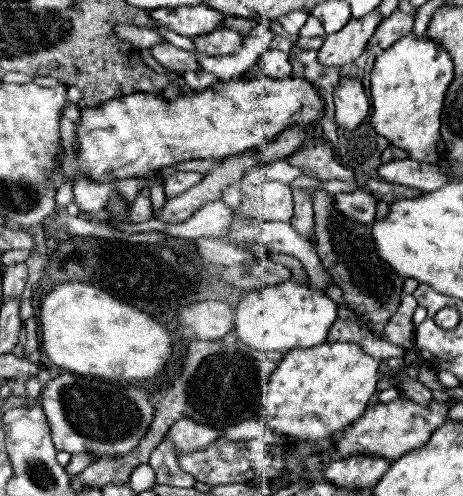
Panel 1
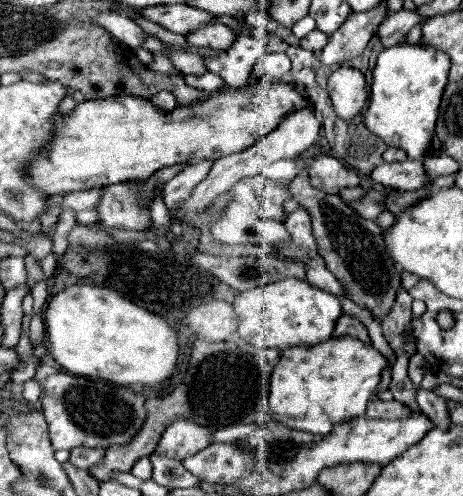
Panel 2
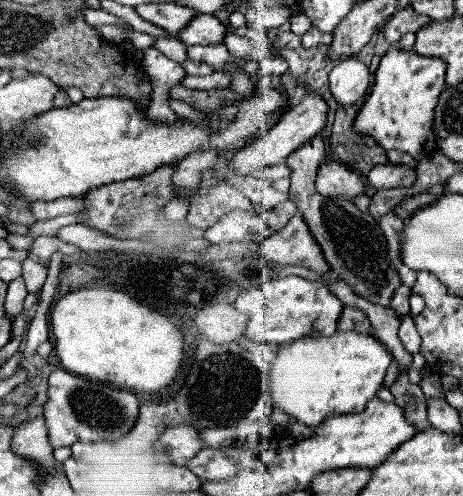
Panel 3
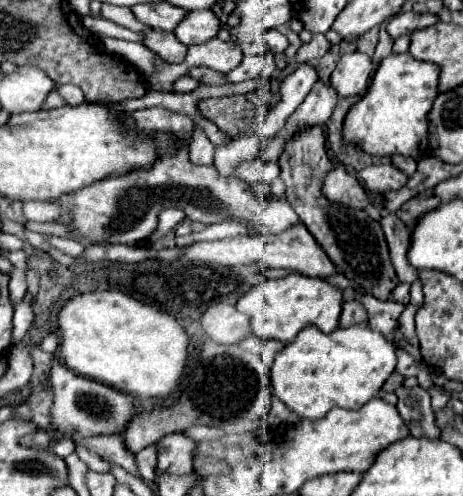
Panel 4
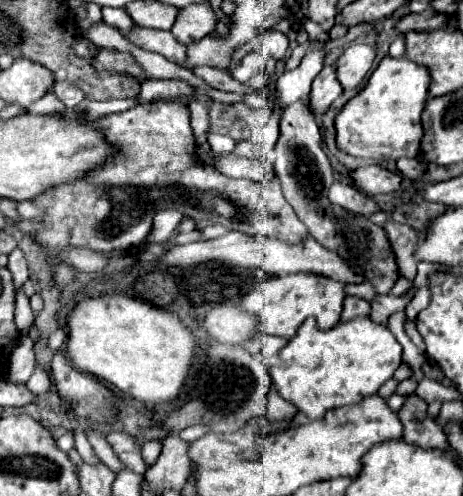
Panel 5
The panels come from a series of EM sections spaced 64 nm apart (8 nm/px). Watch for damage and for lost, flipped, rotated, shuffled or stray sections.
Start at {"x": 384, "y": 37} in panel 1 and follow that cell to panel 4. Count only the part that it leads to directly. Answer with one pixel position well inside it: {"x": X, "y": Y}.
{"x": 405, "y": 23}

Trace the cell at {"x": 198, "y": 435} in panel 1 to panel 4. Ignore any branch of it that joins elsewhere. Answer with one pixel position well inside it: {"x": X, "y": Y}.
{"x": 177, "y": 452}

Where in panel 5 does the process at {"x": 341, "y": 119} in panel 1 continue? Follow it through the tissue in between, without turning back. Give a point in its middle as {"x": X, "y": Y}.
{"x": 352, "y": 69}

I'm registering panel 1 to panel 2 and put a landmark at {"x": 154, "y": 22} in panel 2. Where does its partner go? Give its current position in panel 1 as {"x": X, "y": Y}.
{"x": 154, "y": 22}

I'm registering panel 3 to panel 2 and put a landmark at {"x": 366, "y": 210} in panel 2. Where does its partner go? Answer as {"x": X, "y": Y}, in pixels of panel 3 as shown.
{"x": 366, "y": 210}

